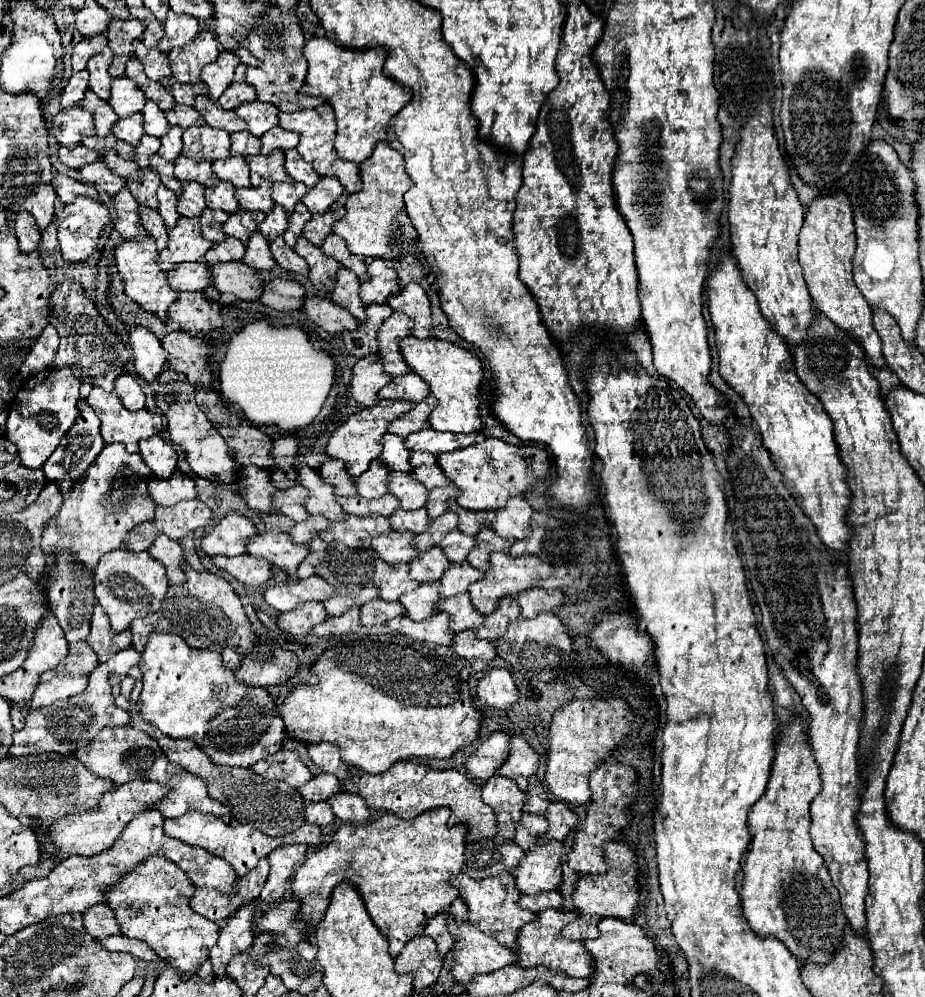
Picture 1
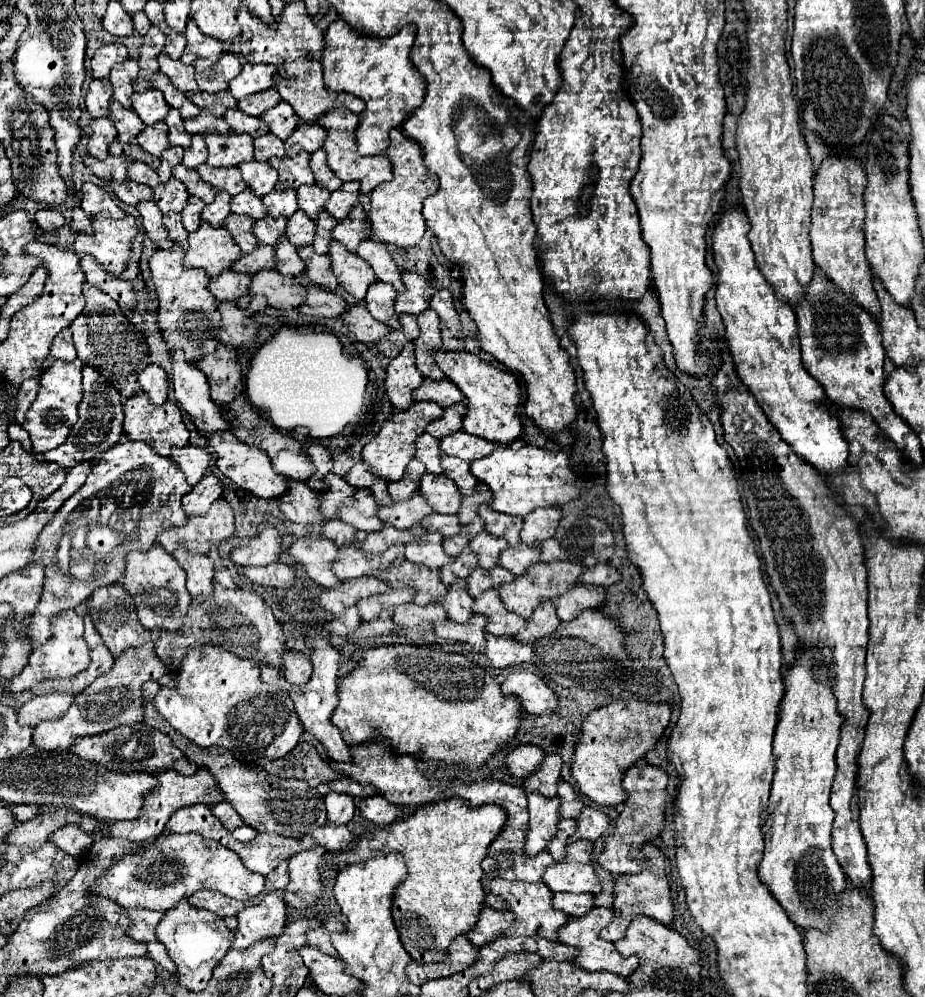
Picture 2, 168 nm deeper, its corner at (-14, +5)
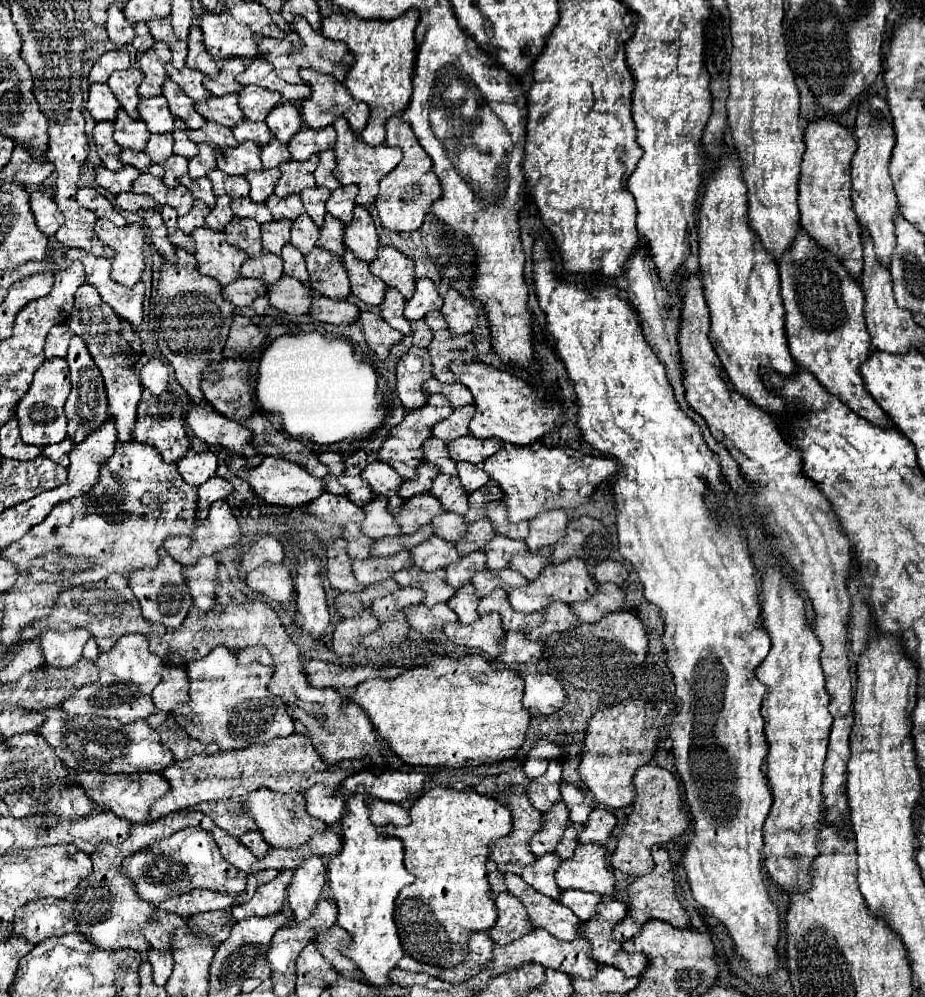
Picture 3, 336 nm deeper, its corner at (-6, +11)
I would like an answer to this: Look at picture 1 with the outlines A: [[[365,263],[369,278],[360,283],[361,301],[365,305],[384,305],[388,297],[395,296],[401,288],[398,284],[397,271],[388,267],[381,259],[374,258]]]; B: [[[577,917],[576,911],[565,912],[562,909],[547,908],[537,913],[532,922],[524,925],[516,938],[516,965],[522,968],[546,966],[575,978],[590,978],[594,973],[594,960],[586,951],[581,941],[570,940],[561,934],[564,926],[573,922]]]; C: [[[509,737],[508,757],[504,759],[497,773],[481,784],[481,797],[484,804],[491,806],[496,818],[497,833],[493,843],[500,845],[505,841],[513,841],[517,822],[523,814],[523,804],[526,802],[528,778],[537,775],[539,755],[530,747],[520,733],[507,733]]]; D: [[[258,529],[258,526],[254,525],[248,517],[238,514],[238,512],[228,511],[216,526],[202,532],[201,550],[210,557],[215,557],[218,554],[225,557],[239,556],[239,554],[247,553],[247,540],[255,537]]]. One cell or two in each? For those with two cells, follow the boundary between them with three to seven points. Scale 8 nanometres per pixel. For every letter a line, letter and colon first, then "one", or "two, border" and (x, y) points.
A: one
B: one
C: two, border (496, 773), (509, 777), (525, 792)
D: one

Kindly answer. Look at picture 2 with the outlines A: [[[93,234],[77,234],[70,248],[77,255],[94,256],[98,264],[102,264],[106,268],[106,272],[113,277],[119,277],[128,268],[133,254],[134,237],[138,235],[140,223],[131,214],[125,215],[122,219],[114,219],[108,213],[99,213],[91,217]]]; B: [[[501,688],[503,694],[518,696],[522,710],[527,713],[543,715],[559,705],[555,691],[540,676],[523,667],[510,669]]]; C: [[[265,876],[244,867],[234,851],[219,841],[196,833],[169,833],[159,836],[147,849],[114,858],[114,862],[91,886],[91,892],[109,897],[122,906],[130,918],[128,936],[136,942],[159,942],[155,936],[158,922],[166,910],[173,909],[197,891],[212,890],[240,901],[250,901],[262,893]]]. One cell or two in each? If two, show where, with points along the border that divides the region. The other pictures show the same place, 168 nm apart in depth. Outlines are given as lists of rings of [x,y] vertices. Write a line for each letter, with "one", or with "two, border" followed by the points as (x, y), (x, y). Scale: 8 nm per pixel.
A: one
B: one
C: two, border (125, 909), (135, 907), (148, 908), (158, 910), (162, 914)

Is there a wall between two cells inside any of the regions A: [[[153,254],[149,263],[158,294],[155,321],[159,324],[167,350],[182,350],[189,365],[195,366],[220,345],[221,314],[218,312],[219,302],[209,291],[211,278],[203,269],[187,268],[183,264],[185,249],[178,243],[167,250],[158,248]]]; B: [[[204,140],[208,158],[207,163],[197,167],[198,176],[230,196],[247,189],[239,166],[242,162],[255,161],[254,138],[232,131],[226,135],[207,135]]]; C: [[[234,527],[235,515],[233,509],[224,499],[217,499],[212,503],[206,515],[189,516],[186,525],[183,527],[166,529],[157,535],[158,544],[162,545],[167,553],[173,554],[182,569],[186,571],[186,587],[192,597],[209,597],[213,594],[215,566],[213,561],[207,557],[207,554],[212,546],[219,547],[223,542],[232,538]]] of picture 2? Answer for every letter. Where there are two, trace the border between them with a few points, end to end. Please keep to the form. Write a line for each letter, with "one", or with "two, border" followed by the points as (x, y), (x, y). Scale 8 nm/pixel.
A: one
B: two, border (206, 164), (215, 167), (238, 167)
C: two, border (172, 553), (179, 547), (184, 547), (193, 552), (206, 555)

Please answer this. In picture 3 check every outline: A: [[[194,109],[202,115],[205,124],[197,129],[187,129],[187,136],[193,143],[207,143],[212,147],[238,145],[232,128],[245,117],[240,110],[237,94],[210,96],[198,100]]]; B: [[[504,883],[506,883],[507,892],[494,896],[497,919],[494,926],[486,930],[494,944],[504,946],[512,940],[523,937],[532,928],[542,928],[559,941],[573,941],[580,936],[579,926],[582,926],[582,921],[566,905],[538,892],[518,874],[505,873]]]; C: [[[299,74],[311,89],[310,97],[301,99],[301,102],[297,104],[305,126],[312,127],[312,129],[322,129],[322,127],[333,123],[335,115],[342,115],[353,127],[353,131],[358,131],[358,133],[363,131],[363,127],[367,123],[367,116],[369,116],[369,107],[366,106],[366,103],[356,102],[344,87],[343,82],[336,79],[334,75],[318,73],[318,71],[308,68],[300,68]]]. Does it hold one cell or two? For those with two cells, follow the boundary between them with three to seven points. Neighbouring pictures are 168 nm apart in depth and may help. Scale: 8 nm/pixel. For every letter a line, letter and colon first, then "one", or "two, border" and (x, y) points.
A: two, border (205, 120), (214, 120), (231, 128)
B: two, border (507, 892), (513, 894), (520, 901), (526, 910), (526, 917), (533, 927)
C: one

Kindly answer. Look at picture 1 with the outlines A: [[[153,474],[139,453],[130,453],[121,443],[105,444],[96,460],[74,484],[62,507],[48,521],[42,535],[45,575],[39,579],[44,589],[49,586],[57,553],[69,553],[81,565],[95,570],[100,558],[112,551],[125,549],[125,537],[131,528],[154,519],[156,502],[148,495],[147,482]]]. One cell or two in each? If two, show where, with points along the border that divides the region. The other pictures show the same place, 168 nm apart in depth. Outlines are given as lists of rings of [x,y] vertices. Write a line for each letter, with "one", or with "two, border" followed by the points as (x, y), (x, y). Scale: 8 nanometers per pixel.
A: one

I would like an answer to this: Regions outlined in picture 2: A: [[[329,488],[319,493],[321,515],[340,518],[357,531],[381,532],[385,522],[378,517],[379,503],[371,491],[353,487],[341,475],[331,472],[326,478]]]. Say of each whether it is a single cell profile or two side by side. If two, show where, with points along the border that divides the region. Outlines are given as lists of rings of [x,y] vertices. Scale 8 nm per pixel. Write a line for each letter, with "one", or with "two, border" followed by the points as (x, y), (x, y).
A: two, border (357, 488), (352, 501), (342, 505), (335, 512), (336, 516)

